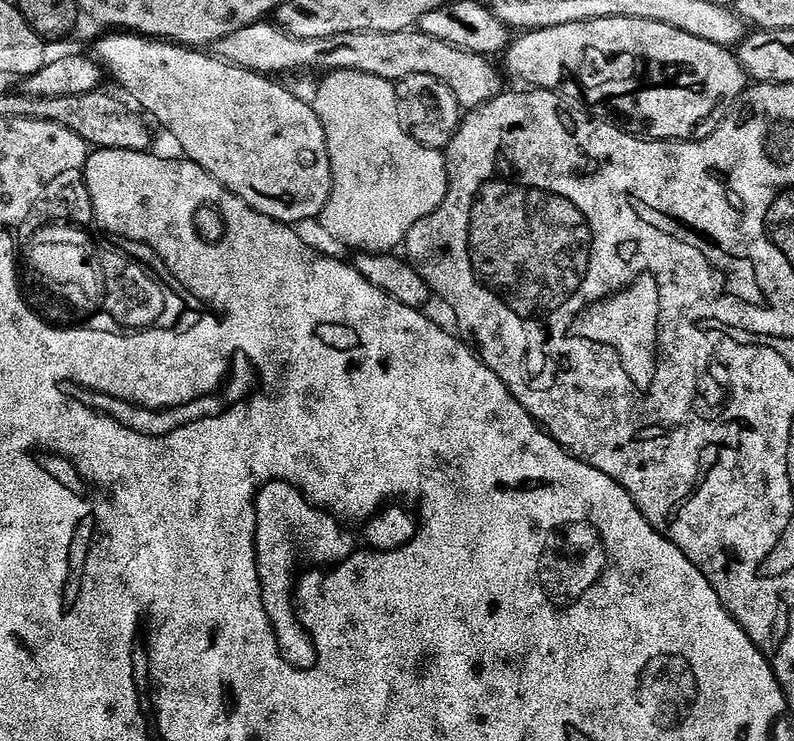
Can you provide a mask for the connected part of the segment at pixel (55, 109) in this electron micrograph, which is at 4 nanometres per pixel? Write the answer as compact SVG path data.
M101 86L81 96L58 96L43 101L39 115L61 122L77 132L93 149L134 148L148 150L153 146L149 117L139 102L119 86Z

